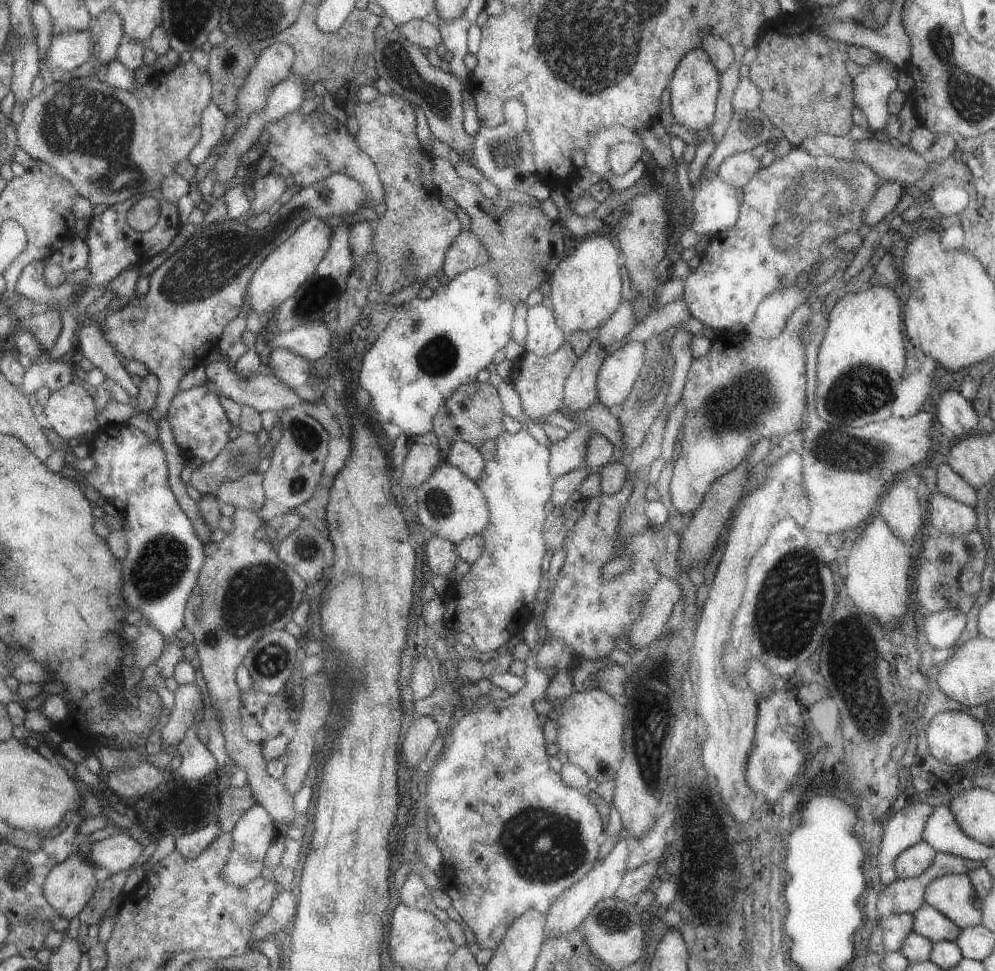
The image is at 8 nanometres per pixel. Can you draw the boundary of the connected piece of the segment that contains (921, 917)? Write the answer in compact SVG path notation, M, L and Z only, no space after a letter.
M923 904L913 914L913 918L915 918L913 932L929 938L933 944L935 942L955 942L955 938L961 932L961 928L957 928L957 924L953 924L949 918L945 918L943 914L939 914L935 908L931 908L927 904Z

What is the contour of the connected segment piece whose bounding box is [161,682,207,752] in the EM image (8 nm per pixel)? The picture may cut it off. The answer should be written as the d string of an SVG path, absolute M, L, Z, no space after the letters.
M195 682L185 684L185 686L177 686L177 690L173 694L175 694L175 702L173 702L171 712L169 712L169 720L161 728L161 742L163 742L161 752L177 746L181 742L187 728L193 724L195 714L201 710L201 706L207 704L201 698L203 692L195 686Z

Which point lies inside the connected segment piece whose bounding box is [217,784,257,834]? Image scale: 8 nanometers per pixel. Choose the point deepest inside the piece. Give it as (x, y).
(236, 801)

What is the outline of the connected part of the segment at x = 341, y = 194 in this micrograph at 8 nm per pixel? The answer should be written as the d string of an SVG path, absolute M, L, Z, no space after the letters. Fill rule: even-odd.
M339 172L291 196L271 216L269 226L261 232L255 232L245 222L241 224L237 220L201 228L201 232L195 232L181 250L153 270L145 296L131 298L127 306L103 318L97 328L103 332L105 342L113 346L117 356L123 362L137 360L145 364L149 374L159 380L159 398L155 400L155 408L149 412L149 418L155 424L165 418L169 402L179 390L179 380L189 370L201 366L207 354L217 348L223 328L239 314L255 270L277 246L281 246L281 242L285 242L309 218L349 218L359 214L361 208L363 214L371 214L373 210L367 206L367 196L361 184Z

